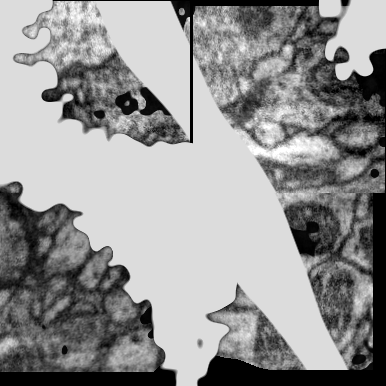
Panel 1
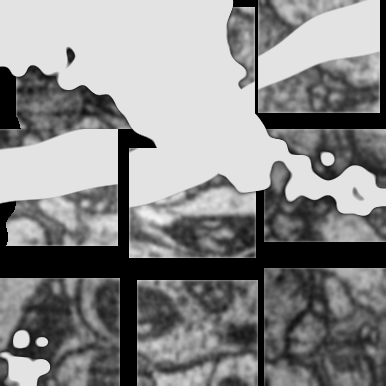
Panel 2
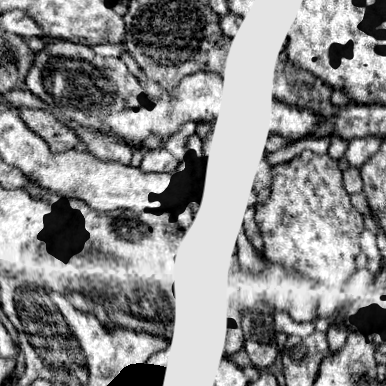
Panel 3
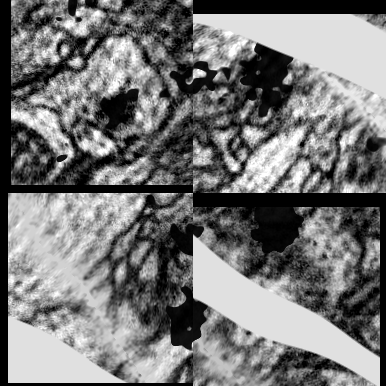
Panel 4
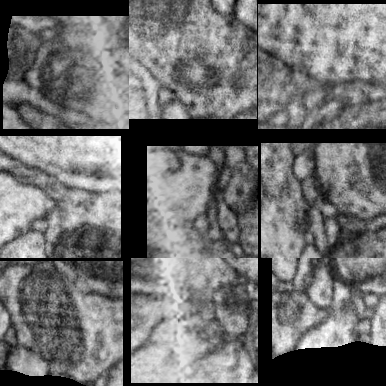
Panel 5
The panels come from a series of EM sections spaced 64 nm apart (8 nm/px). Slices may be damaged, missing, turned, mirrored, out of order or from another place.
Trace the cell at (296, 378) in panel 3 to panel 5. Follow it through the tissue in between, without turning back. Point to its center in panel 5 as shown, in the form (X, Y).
(289, 315)

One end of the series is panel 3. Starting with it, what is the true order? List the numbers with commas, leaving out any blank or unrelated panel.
3, 5, 1, 2, 4

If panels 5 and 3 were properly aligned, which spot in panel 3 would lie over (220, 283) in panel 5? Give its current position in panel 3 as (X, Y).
(251, 313)

